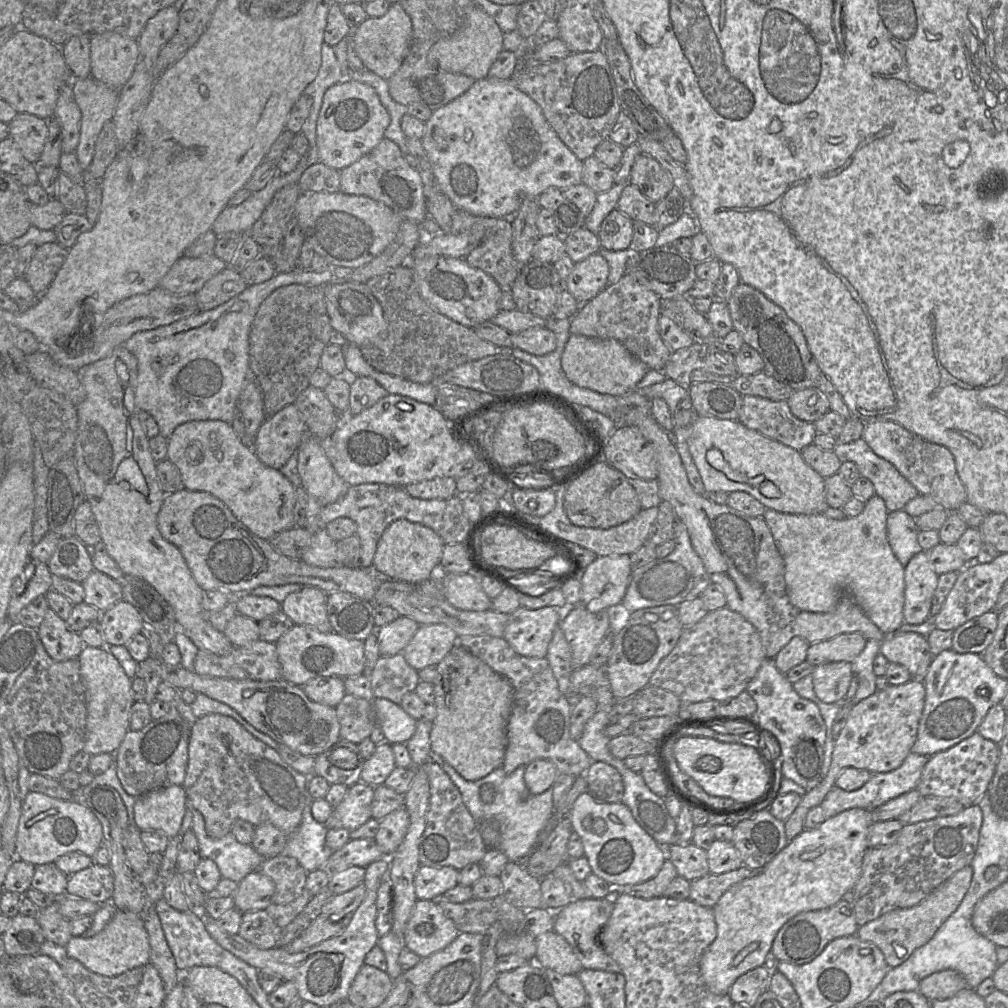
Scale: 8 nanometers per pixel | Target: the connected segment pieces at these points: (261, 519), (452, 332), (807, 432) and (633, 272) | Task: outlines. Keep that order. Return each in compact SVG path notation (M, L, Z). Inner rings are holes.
M195 420L177 426L168 438L167 459L178 468L185 489L208 492L221 500L254 535L269 540L276 533L295 526L295 486L280 470L264 465L252 447L238 438L230 423L221 420Z
M400 265L369 279L365 284L381 304L387 323L384 332L360 346L365 360L379 372L417 383L437 383L445 372L467 362L491 355L512 355L513 347L497 346L483 340L476 334L474 328L463 326L430 306L419 292L416 276L410 265Z
M743 396L738 421L747 428L758 431L764 436L781 442L797 451L801 451L804 447L811 445L817 434L814 423L800 420L794 416L788 402L785 400L773 401L759 396Z
M665 245L633 252L626 263L625 273L656 293L661 299L669 299L685 296L685 293L693 286L697 280L696 265L690 254L682 254L673 245Z

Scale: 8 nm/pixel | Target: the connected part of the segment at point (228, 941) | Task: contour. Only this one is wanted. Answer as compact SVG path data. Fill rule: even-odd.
M383 856L379 860L370 863L365 867L364 885L366 887L366 895L361 904L353 913L351 921L341 934L335 935L326 939L304 951L291 953L283 946L276 946L269 949L261 949L249 941L242 938L238 933L232 934L224 930L217 922L217 919L209 916L205 911L200 910L202 913L202 920L205 928L210 935L225 949L232 952L234 955L249 963L250 965L261 969L271 969L278 974L283 981L294 982L298 989L299 997L304 1001L311 1001L322 1007L330 1007L336 1003L347 999L348 992L351 984L358 973L359 969L365 964L364 959L366 954L378 944L379 935L375 927L376 920L376 899L377 890L384 878L387 878L387 873L390 867L390 856Z

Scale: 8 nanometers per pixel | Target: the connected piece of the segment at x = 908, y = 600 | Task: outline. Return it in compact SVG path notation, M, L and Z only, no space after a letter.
M923 550L915 554L905 566L903 616L906 624L920 625L930 620L932 598L938 585L938 577Z

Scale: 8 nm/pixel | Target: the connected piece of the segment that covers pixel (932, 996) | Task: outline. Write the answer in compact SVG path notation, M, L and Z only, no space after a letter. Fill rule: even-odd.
M942 970L924 978L918 991L928 1000L946 999L968 989L966 978L955 970Z

